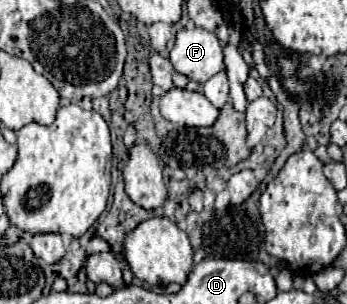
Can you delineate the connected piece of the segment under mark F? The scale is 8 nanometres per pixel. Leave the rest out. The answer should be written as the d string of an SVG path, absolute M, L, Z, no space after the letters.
M185 27L177 31L169 61L177 73L197 83L205 83L215 73L225 69L223 47L217 35L201 27Z

